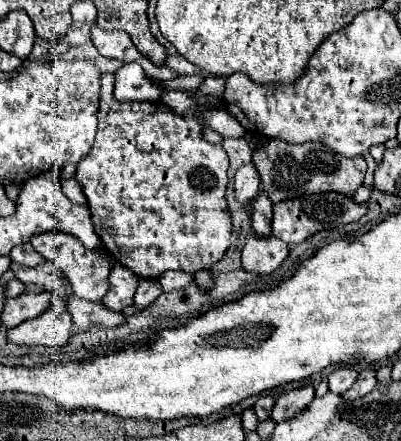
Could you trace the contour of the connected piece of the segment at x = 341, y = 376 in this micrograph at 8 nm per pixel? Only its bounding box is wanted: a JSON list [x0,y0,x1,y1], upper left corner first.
[329,367,357,395]

